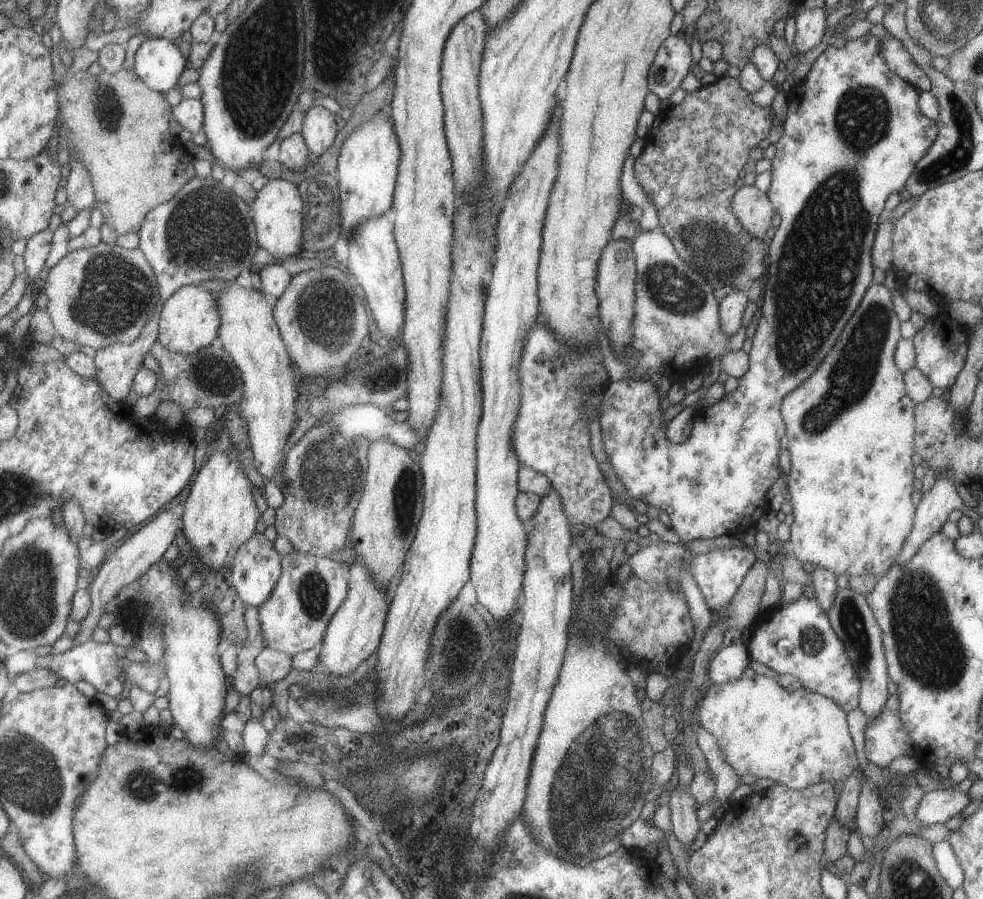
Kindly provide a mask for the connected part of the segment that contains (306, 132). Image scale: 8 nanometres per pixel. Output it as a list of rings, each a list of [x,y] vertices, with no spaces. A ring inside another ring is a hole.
[[[314,103],[303,116],[299,134],[308,152],[319,157],[327,151],[337,135],[334,114]]]

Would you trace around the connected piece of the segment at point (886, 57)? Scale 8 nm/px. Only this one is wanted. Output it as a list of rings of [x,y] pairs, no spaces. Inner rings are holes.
[[[897,37],[881,40],[879,56],[883,58],[883,62],[887,64],[887,68],[893,74],[897,74],[899,79],[905,80],[905,83],[911,84],[913,88],[921,92],[929,91],[929,88],[931,88],[929,78],[923,74],[917,64],[914,64]]]

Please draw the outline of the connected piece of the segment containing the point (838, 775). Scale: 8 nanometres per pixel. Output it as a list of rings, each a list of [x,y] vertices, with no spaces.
[[[756,674],[753,678],[740,678],[715,685],[705,690],[701,707],[697,710],[698,724],[713,734],[723,760],[737,776],[749,774],[756,779],[769,778],[785,787],[796,790],[821,782],[845,782],[858,767],[856,751],[846,722],[846,713],[833,700],[800,687],[787,692],[778,682]]]

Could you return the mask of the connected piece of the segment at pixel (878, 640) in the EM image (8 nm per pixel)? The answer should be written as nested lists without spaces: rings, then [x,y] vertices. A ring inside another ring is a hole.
[[[850,587],[838,589],[833,598],[831,608],[827,610],[827,619],[831,630],[841,640],[845,654],[851,662],[851,668],[857,672],[859,680],[858,709],[865,714],[867,722],[871,722],[883,708],[888,698],[887,684],[890,682],[886,672],[886,661],[882,646],[882,635],[871,608],[864,596],[853,592]]]

